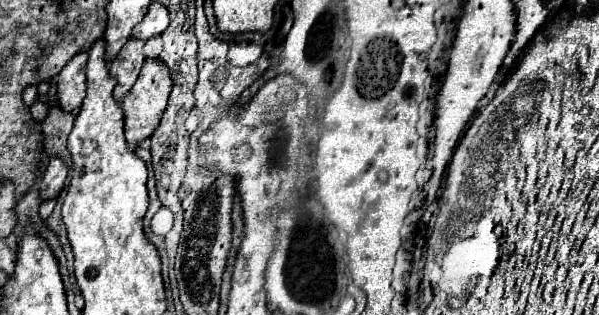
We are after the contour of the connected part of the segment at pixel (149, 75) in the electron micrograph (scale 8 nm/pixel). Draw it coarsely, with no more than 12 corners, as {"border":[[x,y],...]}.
{"border":[[146,59],[122,99],[130,147],[148,139],[168,105],[172,79]]}

